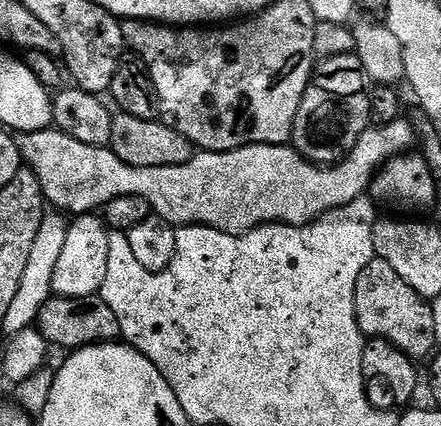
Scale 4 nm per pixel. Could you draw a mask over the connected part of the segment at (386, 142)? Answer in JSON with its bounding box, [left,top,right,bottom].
[18,119,414,233]

